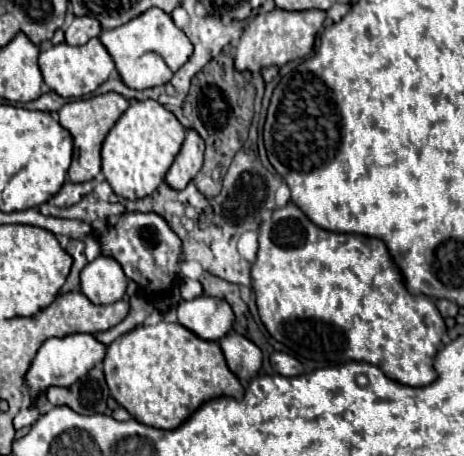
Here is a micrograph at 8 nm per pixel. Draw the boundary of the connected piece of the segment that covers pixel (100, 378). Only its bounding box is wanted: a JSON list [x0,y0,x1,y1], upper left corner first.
[46,367,110,415]

